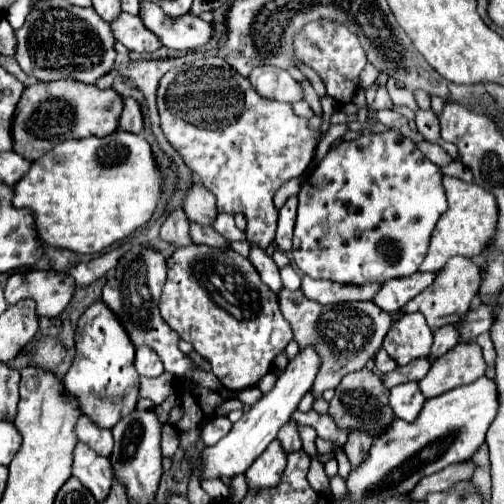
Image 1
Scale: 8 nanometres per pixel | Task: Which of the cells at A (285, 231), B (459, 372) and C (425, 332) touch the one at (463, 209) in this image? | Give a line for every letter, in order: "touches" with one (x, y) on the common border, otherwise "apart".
A: apart
B: apart
C: apart

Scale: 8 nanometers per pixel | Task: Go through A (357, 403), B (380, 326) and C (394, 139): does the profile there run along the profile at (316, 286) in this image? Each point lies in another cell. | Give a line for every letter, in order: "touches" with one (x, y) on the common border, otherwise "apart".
A: apart
B: touches (330, 303)
C: touches (337, 281)

